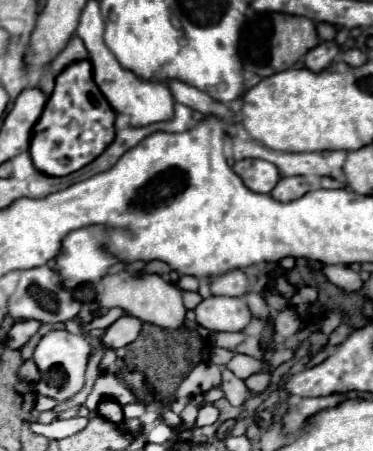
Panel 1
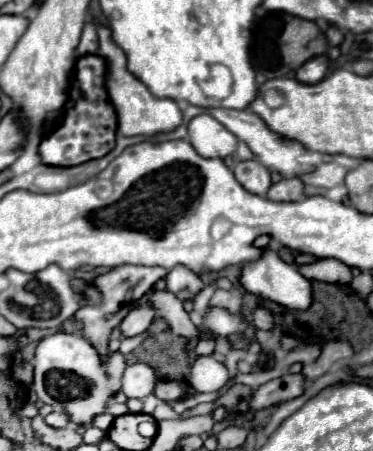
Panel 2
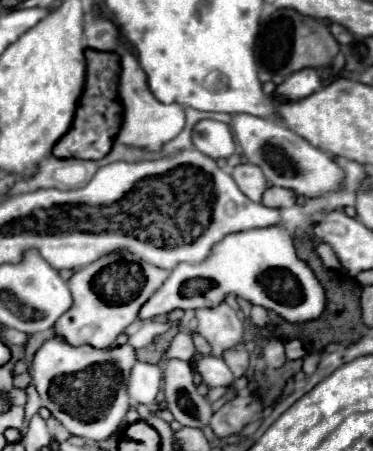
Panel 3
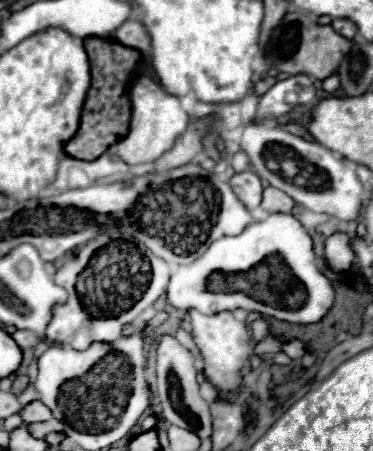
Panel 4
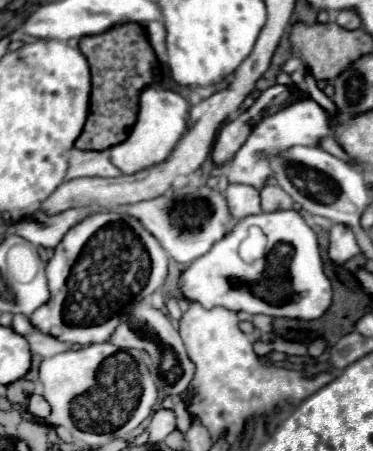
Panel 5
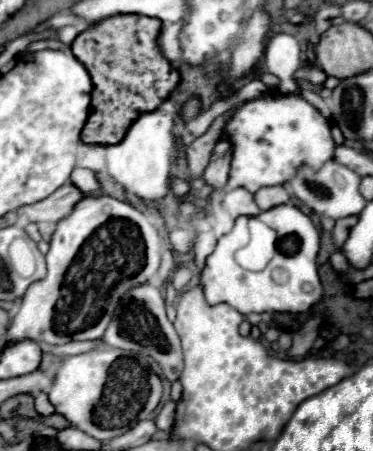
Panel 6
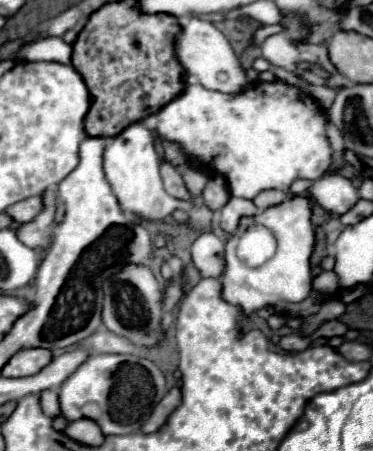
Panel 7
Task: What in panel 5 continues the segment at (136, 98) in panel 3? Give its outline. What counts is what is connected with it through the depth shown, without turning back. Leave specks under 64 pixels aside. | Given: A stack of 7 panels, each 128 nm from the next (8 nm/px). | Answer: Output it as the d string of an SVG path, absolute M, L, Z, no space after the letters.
M148 86L140 94L138 120L136 120L128 140L124 140L122 144L116 144L116 146L110 148L112 164L122 174L130 176L130 174L136 174L144 168L166 162L170 158L174 146L178 144L182 132L186 130L186 114L188 114L188 104L180 94L176 94L172 90L158 90L154 86Z

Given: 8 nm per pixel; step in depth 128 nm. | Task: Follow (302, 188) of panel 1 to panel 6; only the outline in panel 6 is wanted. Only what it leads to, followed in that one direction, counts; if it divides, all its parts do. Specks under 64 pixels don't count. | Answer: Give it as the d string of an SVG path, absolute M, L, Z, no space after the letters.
M268 186L268 188L260 188L254 194L254 200L260 210L268 210L280 204L290 204L290 192L286 186Z

